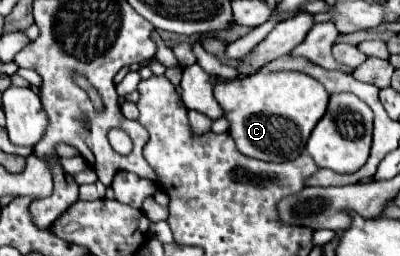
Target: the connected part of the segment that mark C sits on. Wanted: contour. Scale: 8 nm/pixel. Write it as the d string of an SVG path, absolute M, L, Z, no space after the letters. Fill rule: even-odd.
M260 70L250 76L222 80L214 88L214 96L224 108L224 118L230 122L228 132L242 154L266 162L284 162L304 152L312 128L326 112L330 94L308 74Z

